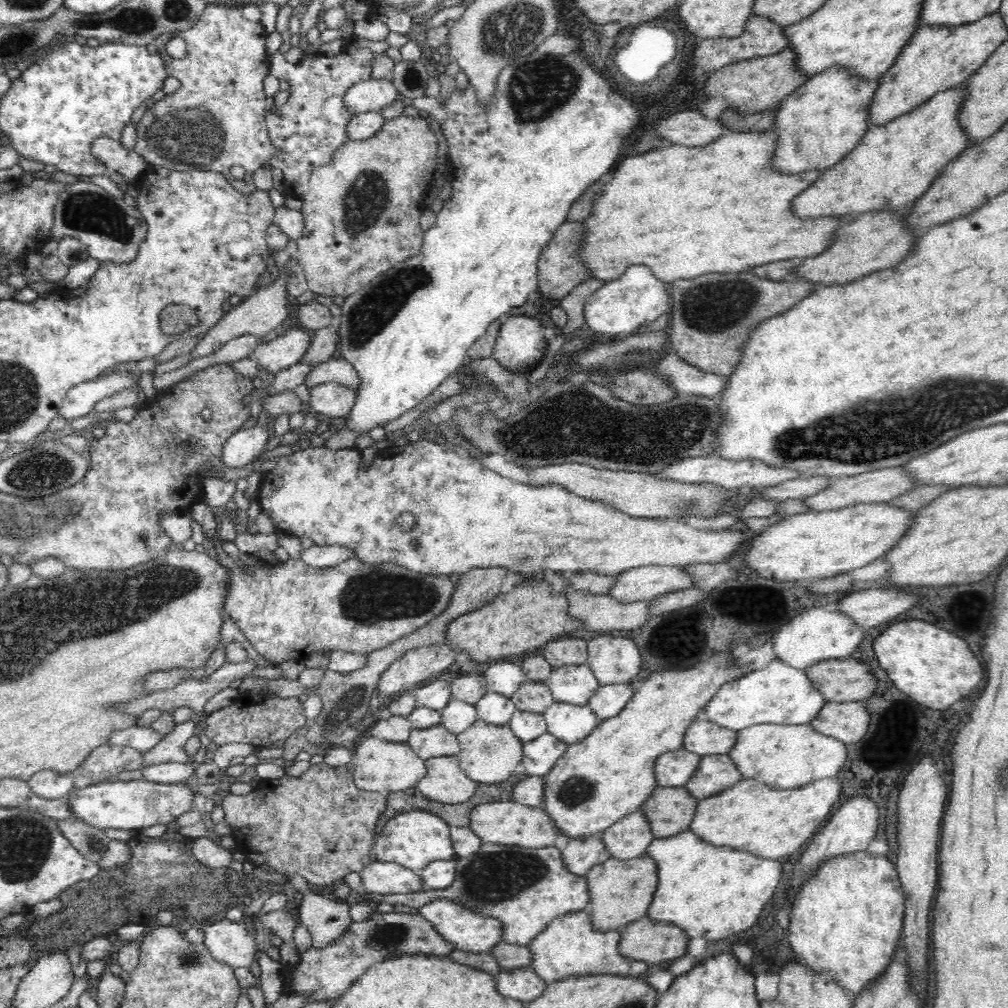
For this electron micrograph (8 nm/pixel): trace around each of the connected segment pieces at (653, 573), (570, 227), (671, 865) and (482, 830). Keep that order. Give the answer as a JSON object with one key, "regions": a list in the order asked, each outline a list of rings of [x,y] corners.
{"regions":[[[[641,566],[622,571],[609,596],[620,603],[654,601],[670,593],[692,589],[692,582],[682,566]]],[[[568,220],[554,232],[550,244],[542,249],[537,262],[537,275],[539,291],[546,298],[549,298],[551,301],[560,300],[585,280],[592,278],[592,271],[589,270],[588,265],[580,257],[580,250],[587,244],[585,241],[588,234],[588,227],[584,225],[583,221],[570,222]]],[[[689,828],[673,837],[655,838],[645,854],[656,859],[659,874],[647,917],[684,927],[690,939],[722,940],[754,926],[782,874],[778,860],[758,858],[736,847],[714,846]]],[[[511,798],[498,802],[480,804],[470,813],[469,827],[483,843],[510,844],[524,848],[542,848],[554,846],[556,838],[565,835],[564,831],[553,821],[552,815],[541,807],[532,807],[516,802]]]]}

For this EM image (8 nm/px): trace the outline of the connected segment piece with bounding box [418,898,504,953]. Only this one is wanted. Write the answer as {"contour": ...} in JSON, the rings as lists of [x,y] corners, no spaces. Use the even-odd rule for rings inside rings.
{"contour":[[[450,899],[432,900],[432,902],[418,909],[424,918],[433,923],[438,934],[443,935],[450,942],[453,942],[457,949],[463,951],[486,953],[490,949],[496,948],[497,944],[501,942],[502,934],[504,934],[504,923],[500,919],[472,911],[460,903],[452,902]]]}

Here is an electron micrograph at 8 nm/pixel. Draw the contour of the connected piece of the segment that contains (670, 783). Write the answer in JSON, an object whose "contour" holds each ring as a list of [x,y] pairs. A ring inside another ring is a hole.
{"contour":[[[684,748],[662,753],[655,761],[657,784],[671,788],[686,785],[697,772],[702,757]]]}

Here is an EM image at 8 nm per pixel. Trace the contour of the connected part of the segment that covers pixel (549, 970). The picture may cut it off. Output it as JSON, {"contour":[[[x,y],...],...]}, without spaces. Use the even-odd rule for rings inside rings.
{"contour":[[[591,906],[557,916],[533,941],[529,942],[529,967],[549,985],[574,975],[618,974],[645,976],[648,963],[626,958],[620,953],[621,930],[602,930],[592,926]]]}

